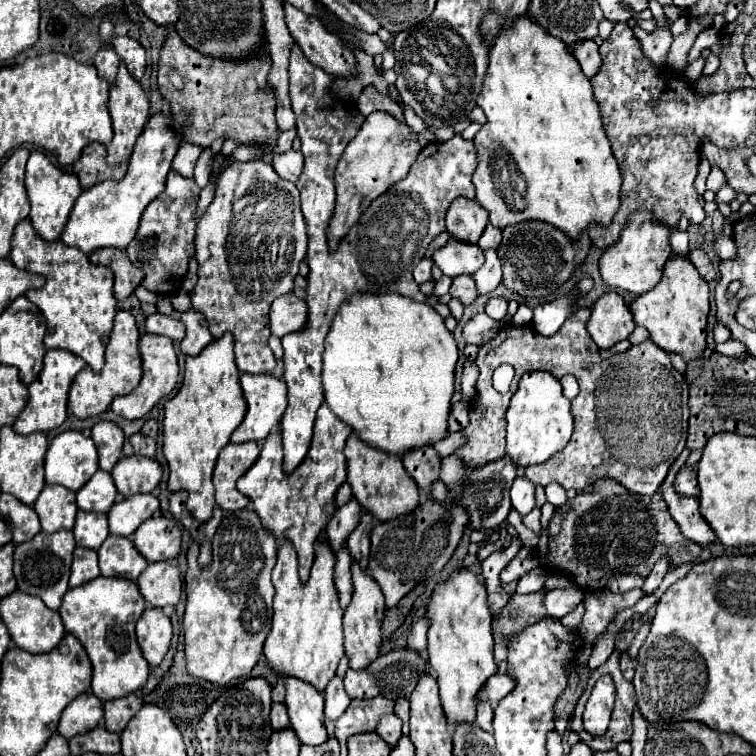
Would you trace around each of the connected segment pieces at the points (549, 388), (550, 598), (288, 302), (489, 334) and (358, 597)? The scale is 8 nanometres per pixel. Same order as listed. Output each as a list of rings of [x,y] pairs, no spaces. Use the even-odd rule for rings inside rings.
[[[548,371],[526,373],[506,411],[506,455],[522,469],[534,463],[544,463],[568,445],[572,429],[574,417],[570,411],[570,399],[564,397],[560,379],[552,377]]]
[[[570,585],[568,589],[552,589],[544,595],[544,607],[550,617],[564,617],[574,611],[574,607],[584,599],[584,591],[578,585]]]
[[[294,293],[278,297],[270,309],[270,331],[276,337],[298,331],[306,323],[306,303]]]
[[[478,313],[478,315],[474,315],[474,317],[464,325],[462,337],[464,337],[466,343],[484,345],[484,343],[490,341],[498,331],[500,331],[500,323],[498,323],[498,321],[490,319],[486,313]]]
[[[352,565],[352,583],[354,583],[354,593],[352,593],[352,601],[344,611],[344,647],[346,647],[346,655],[350,659],[350,667],[352,669],[364,669],[368,667],[376,657],[378,657],[378,649],[380,649],[380,625],[384,619],[384,595],[380,593],[380,587],[376,585],[376,581],[372,579],[370,573],[364,573],[364,569],[360,565]]]

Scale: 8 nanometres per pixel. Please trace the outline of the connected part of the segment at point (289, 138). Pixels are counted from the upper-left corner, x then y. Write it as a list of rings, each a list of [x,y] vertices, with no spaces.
[[[284,131],[284,133],[280,133],[280,137],[278,137],[278,141],[276,141],[274,149],[270,151],[270,157],[274,159],[276,155],[280,155],[280,153],[286,153],[286,151],[292,147],[292,141],[294,141],[294,137],[296,137],[296,131]]]

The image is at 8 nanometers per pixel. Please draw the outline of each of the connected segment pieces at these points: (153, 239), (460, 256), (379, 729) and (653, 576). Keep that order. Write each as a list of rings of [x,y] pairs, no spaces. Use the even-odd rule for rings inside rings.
[[[170,171],[166,179],[166,189],[146,207],[140,219],[138,233],[134,241],[126,247],[126,253],[132,263],[138,263],[142,255],[144,255],[142,261],[150,257],[146,265],[138,265],[138,267],[144,269],[146,273],[142,285],[152,293],[170,295],[180,289],[180,283],[188,271],[188,257],[194,255],[194,235],[196,235],[194,213],[196,213],[198,193],[200,189],[194,183],[194,179],[182,177],[180,173]]]
[[[450,237],[444,247],[432,253],[432,261],[436,261],[436,265],[448,277],[458,277],[464,273],[472,275],[484,263],[484,253],[478,245],[466,245],[464,241]]]
[[[386,713],[384,717],[380,717],[378,725],[376,725],[376,733],[390,745],[394,747],[396,741],[400,739],[402,735],[402,721],[400,717],[396,717],[394,713]]]
[[[662,557],[660,561],[656,561],[656,565],[652,567],[650,575],[646,577],[646,581],[644,581],[644,585],[642,585],[644,593],[652,593],[652,591],[662,583],[662,579],[664,579],[664,575],[666,575],[668,571],[670,571],[670,561],[668,561],[668,557]]]

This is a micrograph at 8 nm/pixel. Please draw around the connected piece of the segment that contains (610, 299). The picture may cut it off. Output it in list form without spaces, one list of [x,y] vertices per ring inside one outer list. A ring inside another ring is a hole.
[[[604,293],[594,303],[588,331],[600,349],[612,349],[618,341],[628,339],[634,327],[632,313],[618,293]]]

